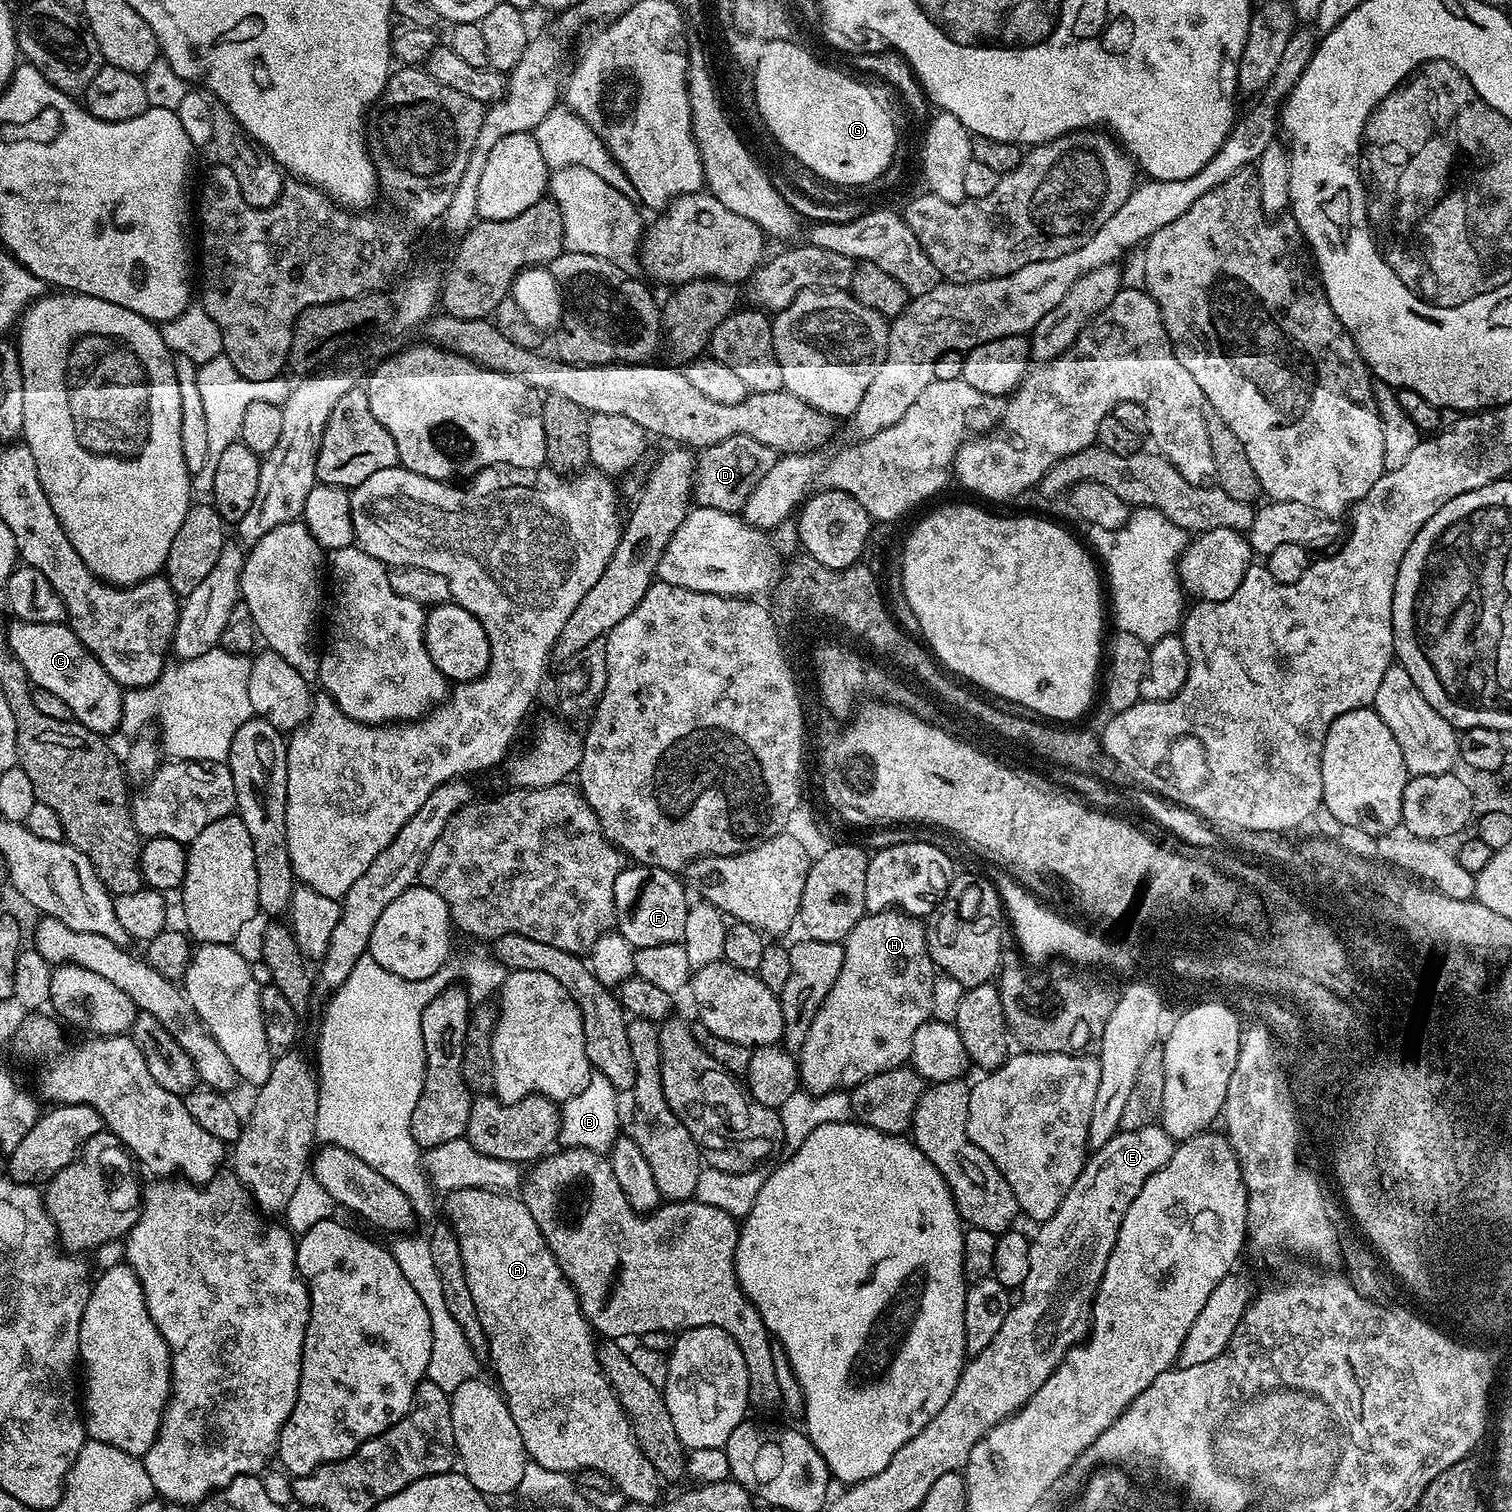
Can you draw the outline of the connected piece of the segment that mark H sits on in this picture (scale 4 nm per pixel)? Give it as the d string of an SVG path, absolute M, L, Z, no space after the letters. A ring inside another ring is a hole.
M889 910L868 912L856 923L854 930L850 930L843 941L842 970L798 1050L803 1091L820 1096L851 1090L874 1074L909 1063L914 1034L918 1034L918 1026L925 1024L932 1015L934 982L938 975L933 953L932 956L928 953L928 940L920 924L923 923L917 917L903 910Z

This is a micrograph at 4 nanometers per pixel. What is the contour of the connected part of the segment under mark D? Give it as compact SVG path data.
M748 436L726 437L699 453L696 472L692 475L691 499L697 508L713 508L733 514L739 513L755 487L772 467L774 449Z

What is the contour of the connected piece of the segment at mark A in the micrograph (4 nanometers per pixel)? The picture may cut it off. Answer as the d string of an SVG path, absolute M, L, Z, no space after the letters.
M467 1188L466 1190L454 1190L443 1197L444 1212L447 1223L451 1224L454 1234L458 1238L458 1246L462 1250L462 1262L468 1275L468 1285L470 1294L474 1298L474 1306L478 1306L478 1318L482 1322L482 1330L488 1336L488 1356L492 1360L492 1368L496 1371L495 1381L498 1383L500 1392L503 1393L505 1403L508 1404L509 1412L514 1418L514 1423L518 1426L522 1442L527 1452L527 1459L537 1469L549 1474L555 1472L601 1472L608 1476L608 1480L621 1492L625 1501L633 1504L657 1503L660 1496L660 1484L662 1478L654 1470L652 1463L644 1456L644 1451L636 1443L636 1436L632 1433L632 1424L628 1420L628 1415L622 1410L610 1382L604 1377L604 1372L600 1369L600 1363L596 1357L598 1347L597 1341L592 1341L594 1337L593 1329L590 1327L583 1310L580 1308L580 1299L576 1297L576 1291L568 1283L568 1279L562 1274L554 1254L548 1249L548 1243L542 1238L538 1230L538 1222L530 1214L530 1210L524 1204L523 1199L512 1194L503 1192L491 1192L481 1188Z

